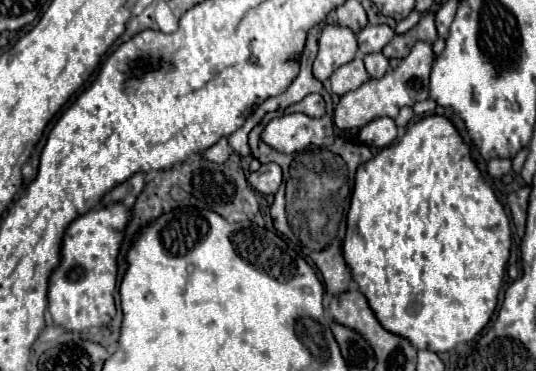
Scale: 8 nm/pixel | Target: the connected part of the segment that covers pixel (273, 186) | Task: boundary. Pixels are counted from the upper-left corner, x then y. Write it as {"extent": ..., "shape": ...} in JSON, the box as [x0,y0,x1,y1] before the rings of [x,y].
{"extent":[248,164,282,194],"shape":[[[262,164],[248,176],[248,182],[260,194],[276,194],[282,184],[282,168],[278,164]]]}

